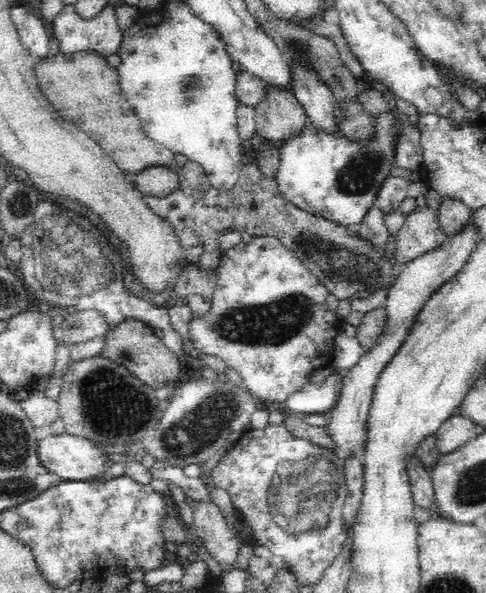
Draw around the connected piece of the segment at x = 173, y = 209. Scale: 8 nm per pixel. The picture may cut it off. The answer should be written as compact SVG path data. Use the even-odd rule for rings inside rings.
M188 161L187 164L185 164L185 166L183 167L183 169L178 171L179 186L178 188L175 188L175 190L173 190L171 194L167 194L167 196L150 196L149 194L144 194L143 192L141 192L141 195L143 195L143 203L145 203L145 205L147 205L151 209L151 212L157 215L159 218L163 219L165 222L167 222L168 225L174 230L175 236L176 238L178 238L178 243L183 248L189 249L196 245L205 244L207 240L209 241L218 239L219 235L223 234L227 230L248 232L253 236L275 236L277 237L277 239L282 240L283 244L286 245L287 248L294 249L295 255L315 274L315 276L318 276L318 279L322 281L324 285L326 285L327 290L331 294L339 297L339 300L347 298L349 299L355 293L359 291L365 291L365 288L389 286L389 284L393 282L393 275L398 275L396 274L396 270L393 270L393 267L391 267L391 263L387 262L386 255L388 255L389 252L381 254L373 245L371 245L371 242L369 240L366 240L362 237L359 238L359 236L353 234L349 234L349 232L347 232L347 227L345 227L344 225L335 223L331 219L326 219L325 217L320 217L311 214L310 212L307 212L302 208L296 207L295 204L288 202L278 190L278 183L276 182L276 178L270 178L268 176L265 176L261 172L261 168L259 168L257 164L243 164L243 166L241 166L240 168L240 173L238 174L238 176L239 180L237 180L237 184L235 184L233 188L217 189L213 184L211 184L210 179L207 176L206 170L201 164Z

